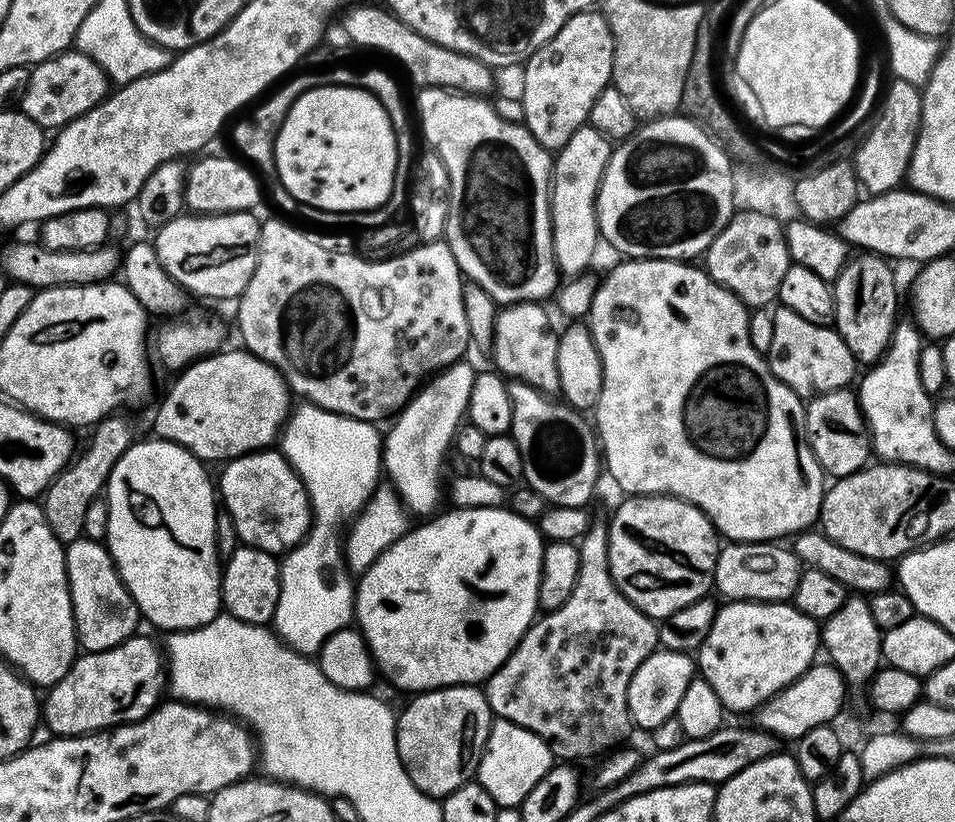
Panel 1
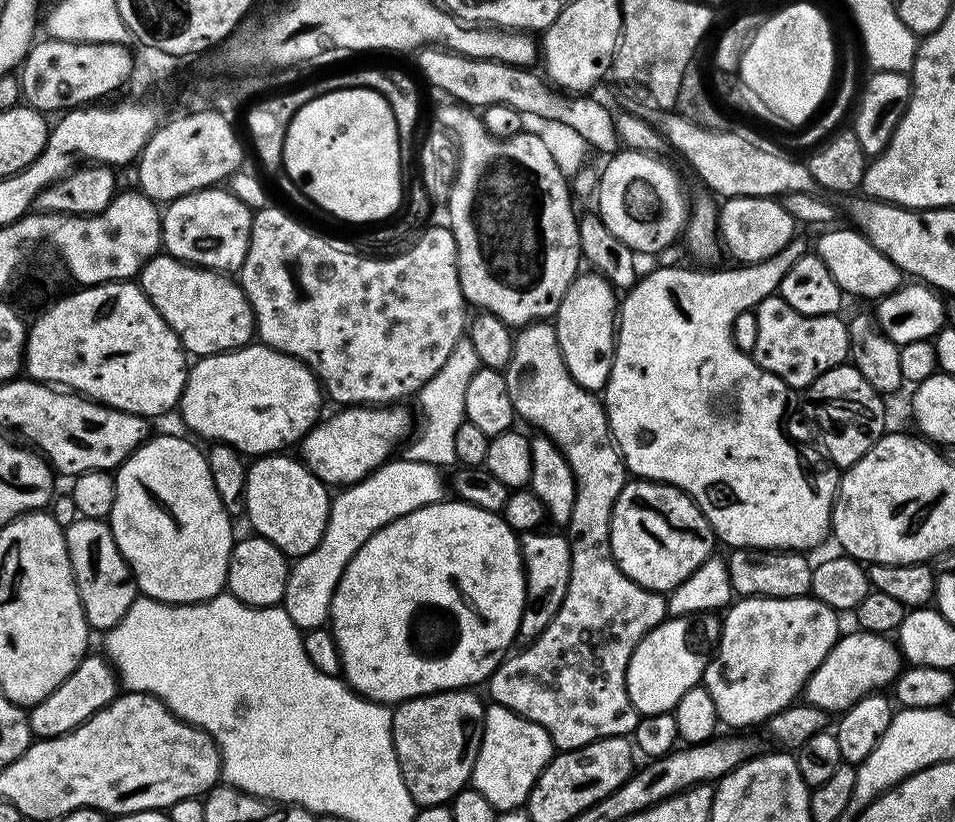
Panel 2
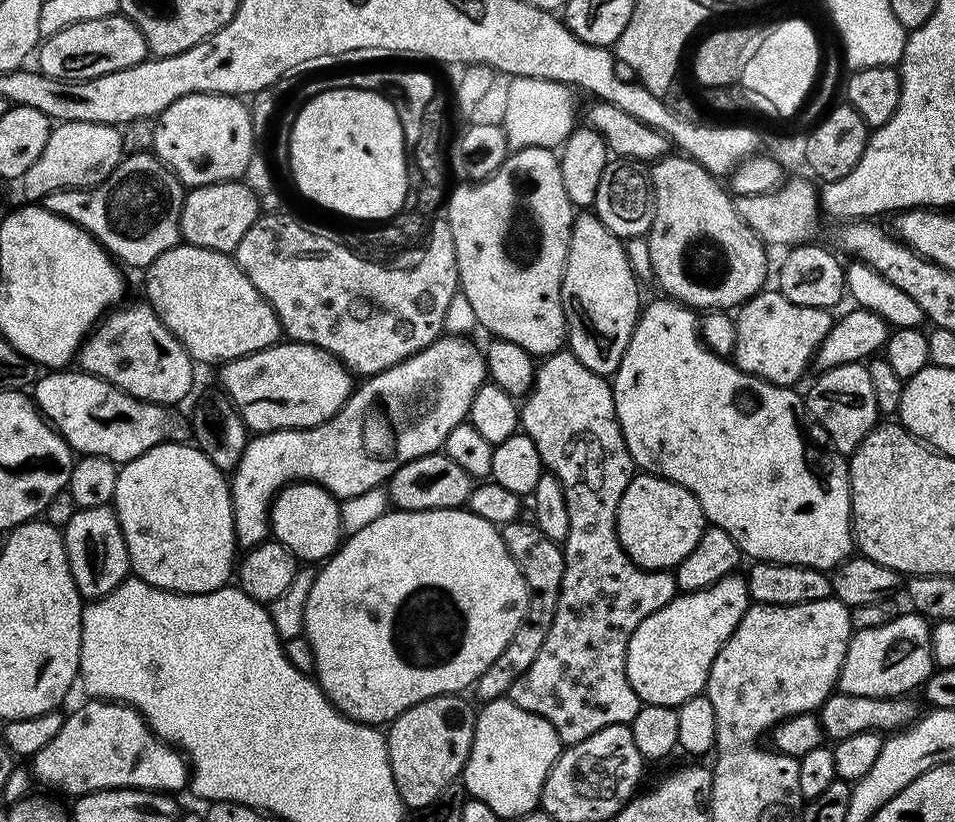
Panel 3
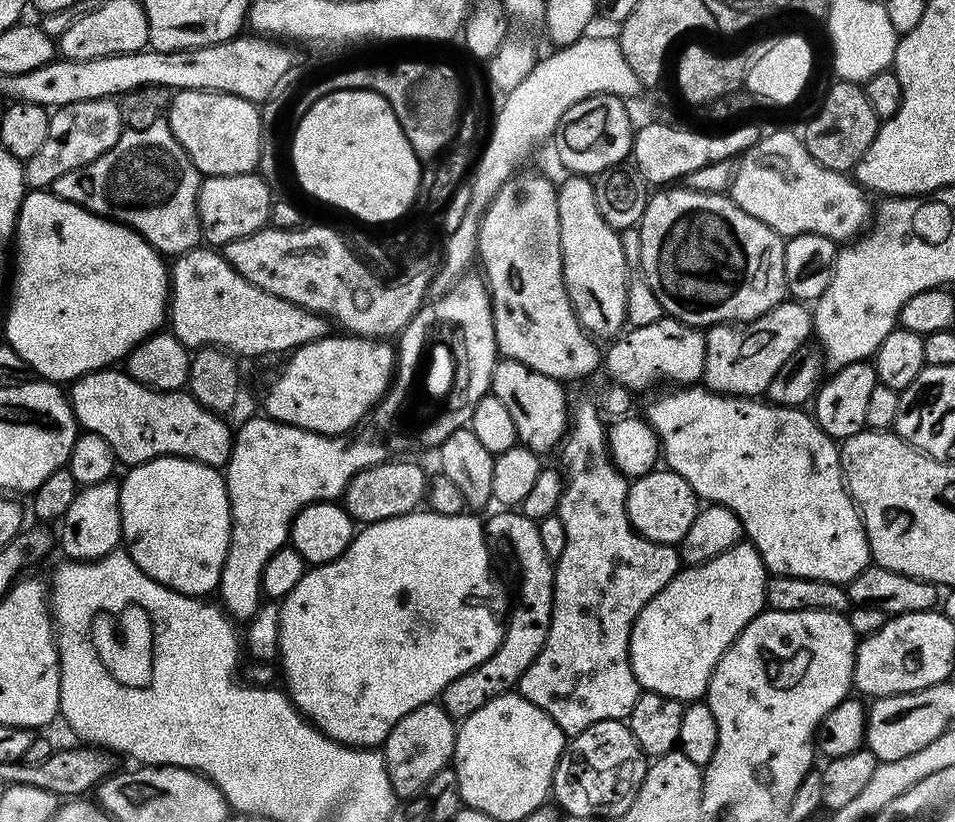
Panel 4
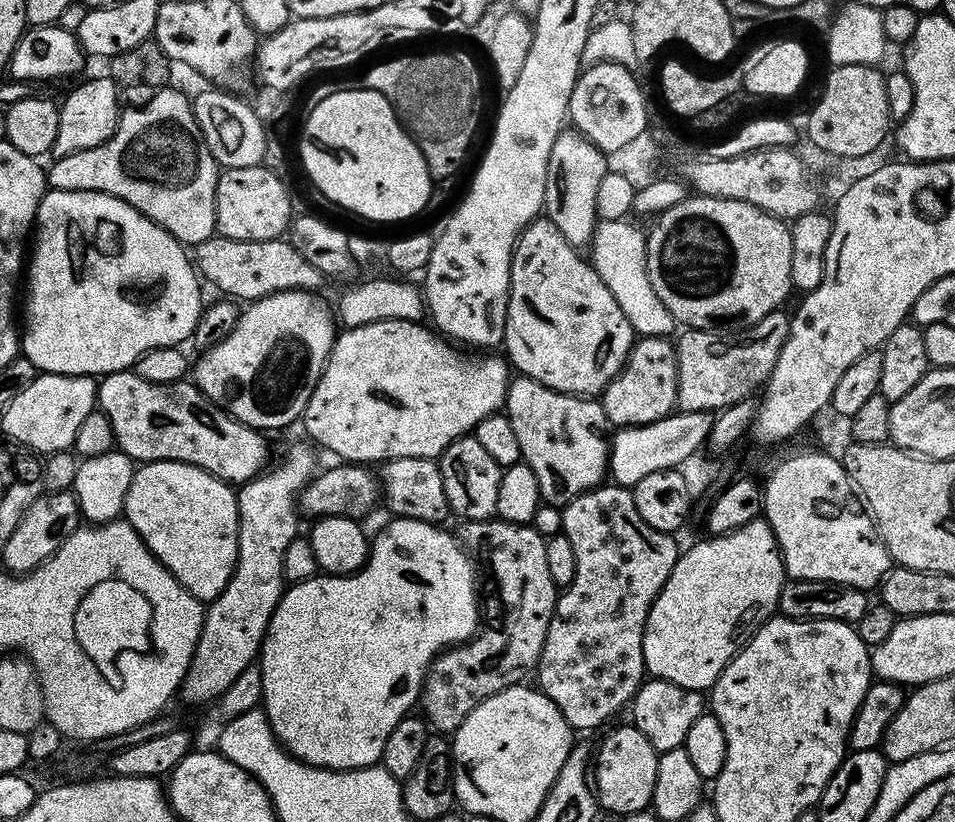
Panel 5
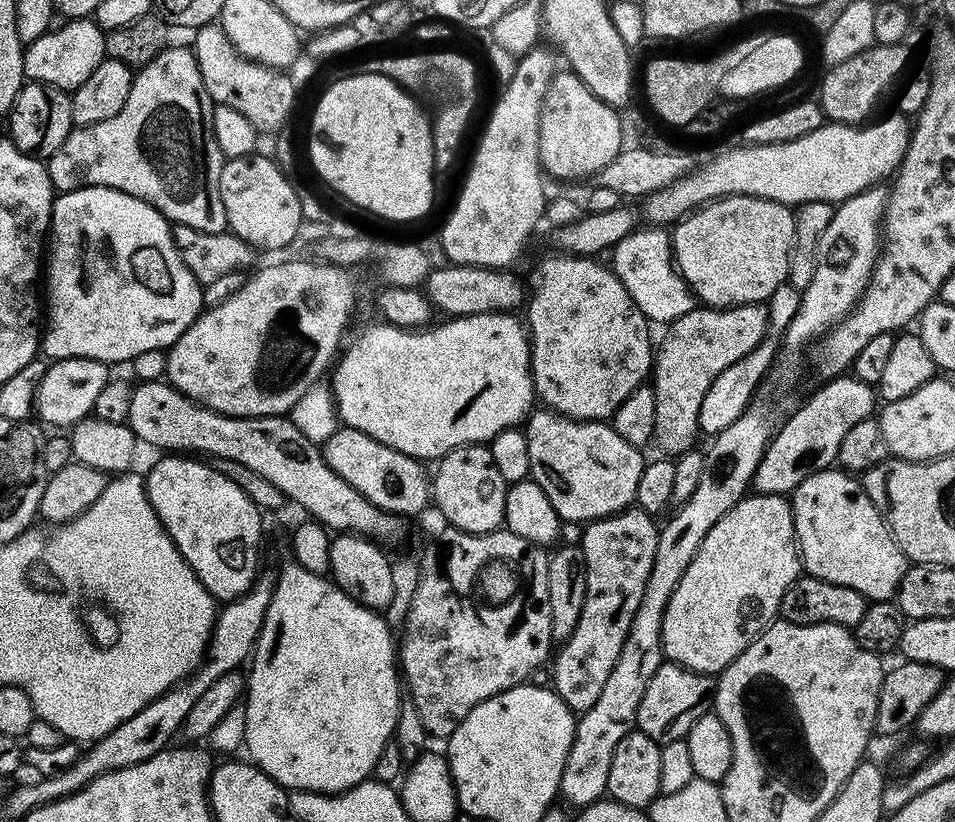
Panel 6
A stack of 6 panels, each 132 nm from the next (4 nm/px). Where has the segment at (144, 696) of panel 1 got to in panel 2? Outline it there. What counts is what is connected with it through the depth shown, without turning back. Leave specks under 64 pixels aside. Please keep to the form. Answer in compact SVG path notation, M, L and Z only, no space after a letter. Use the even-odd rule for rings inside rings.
M85 655L83 662L74 670L74 674L70 674L70 678L66 678L66 682L62 682L62 686L58 686L54 694L46 694L42 702L33 704L27 709L28 725L33 737L49 740L65 736L67 732L82 726L90 717L98 714L98 710L102 710L116 699L118 677L115 668L103 655L92 655Z

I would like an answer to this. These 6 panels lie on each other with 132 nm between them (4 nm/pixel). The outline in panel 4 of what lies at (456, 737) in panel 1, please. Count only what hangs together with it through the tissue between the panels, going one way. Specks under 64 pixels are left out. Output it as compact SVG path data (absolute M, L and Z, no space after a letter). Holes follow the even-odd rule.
M436 702L418 706L393 726L384 739L382 759L397 797L411 798L421 795L429 782L449 767L456 745L456 729L453 717L445 714L441 705Z

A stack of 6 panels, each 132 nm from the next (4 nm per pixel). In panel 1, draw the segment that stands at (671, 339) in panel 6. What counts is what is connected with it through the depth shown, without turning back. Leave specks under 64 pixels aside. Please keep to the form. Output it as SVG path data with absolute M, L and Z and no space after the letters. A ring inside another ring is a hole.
M780 306L771 313L774 338L766 354L768 369L794 394L801 398L821 396L839 388L848 388L857 379L858 361L852 357L850 346L836 332L835 327L814 326L806 318L798 318L794 310Z

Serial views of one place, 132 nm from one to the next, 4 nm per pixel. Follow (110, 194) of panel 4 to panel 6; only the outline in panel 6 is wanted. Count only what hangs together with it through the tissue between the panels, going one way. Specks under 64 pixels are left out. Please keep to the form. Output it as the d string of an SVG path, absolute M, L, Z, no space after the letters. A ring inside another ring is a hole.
M168 46L132 77L130 98L114 118L106 122L73 127L72 133L46 162L52 187L57 193L90 186L122 190L142 202L154 205L172 224L194 226L199 232L223 232L228 219L222 206L220 175L226 159L215 136L214 105L202 82L196 53L191 47Z

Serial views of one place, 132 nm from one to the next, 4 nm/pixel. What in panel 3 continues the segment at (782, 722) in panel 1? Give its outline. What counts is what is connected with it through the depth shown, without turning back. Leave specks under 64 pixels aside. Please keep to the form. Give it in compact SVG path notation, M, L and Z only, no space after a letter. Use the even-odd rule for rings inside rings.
M919 614L897 615L895 620L877 628L862 628L848 642L848 653L840 671L838 688L845 696L882 696L900 698L911 688L919 689L934 671L932 659L932 630L929 621Z

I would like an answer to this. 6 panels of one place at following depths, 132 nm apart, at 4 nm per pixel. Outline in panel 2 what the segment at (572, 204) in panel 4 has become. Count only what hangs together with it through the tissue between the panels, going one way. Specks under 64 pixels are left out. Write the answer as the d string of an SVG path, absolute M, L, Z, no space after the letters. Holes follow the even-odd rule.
M597 271L586 272L577 275L566 290L556 311L554 323L566 370L570 370L578 386L582 386L588 392L599 393L608 385L608 375L616 353L618 292L611 281Z

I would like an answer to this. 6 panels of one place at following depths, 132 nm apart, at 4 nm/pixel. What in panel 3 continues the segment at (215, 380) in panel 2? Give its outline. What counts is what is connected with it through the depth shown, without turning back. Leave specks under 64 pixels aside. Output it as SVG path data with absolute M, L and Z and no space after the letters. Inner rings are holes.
M281 342L261 352L227 361L220 370L221 386L219 387L222 389L223 394L232 400L247 428L256 434L277 432L279 428L312 428L319 424L322 419L320 400L343 402L354 391L354 383L352 384L352 380L354 381L353 373L349 372L325 348L316 348L312 344Z

